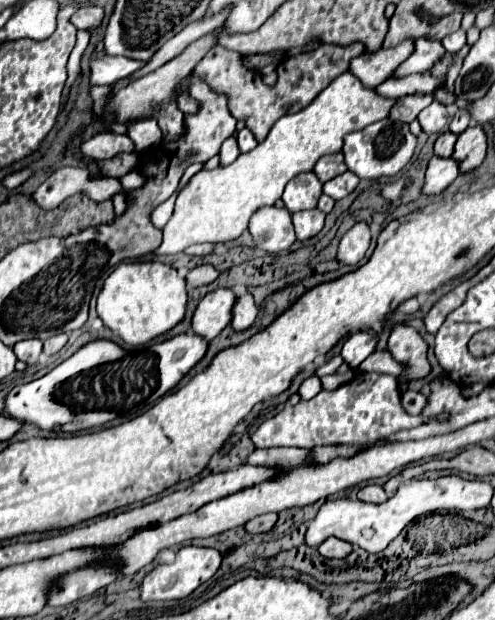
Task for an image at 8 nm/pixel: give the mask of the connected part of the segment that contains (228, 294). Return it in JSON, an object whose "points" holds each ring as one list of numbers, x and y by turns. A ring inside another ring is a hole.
{"points":[[217,289,207,293,191,321,195,333,211,341,217,337,233,319,233,305,237,301,237,293,233,289]]}

